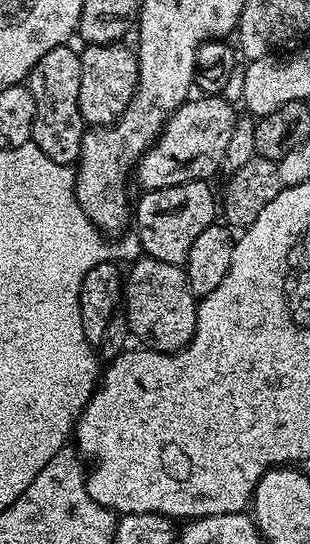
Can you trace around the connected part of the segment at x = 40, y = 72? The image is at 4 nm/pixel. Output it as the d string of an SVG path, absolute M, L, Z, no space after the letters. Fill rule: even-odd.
M72 45L50 49L50 53L46 53L46 57L42 57L42 61L38 61L28 74L26 86L34 97L34 125L30 142L42 149L50 161L72 165L80 158L86 124L78 109L78 85L82 85L82 61L80 51Z

